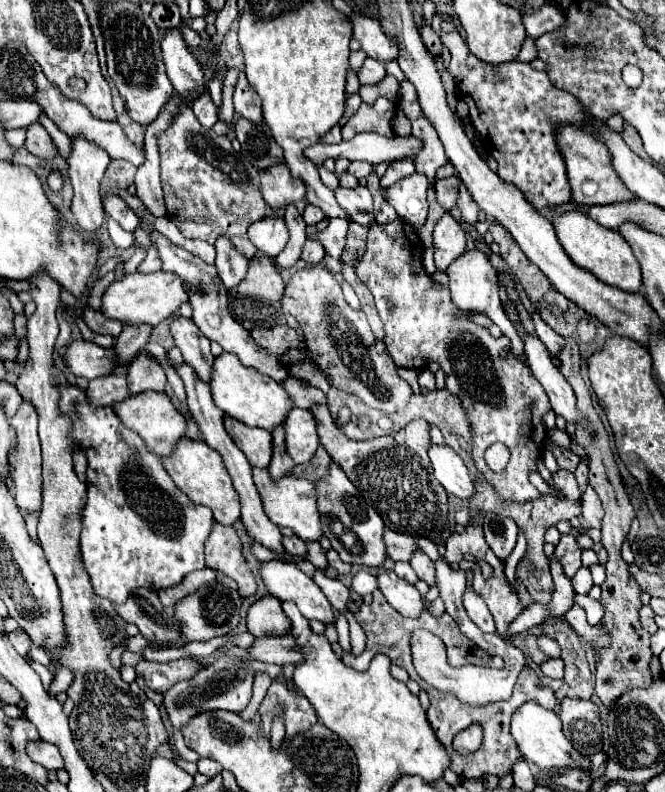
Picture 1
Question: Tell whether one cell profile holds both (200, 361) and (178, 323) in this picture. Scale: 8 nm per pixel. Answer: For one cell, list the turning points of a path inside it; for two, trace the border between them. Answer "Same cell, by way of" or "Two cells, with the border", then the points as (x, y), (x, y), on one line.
Same cell, by way of (185, 344)

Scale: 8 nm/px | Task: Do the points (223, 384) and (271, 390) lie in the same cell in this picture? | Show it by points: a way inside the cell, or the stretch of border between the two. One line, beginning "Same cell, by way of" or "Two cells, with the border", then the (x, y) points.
Same cell, by way of (247, 385)

